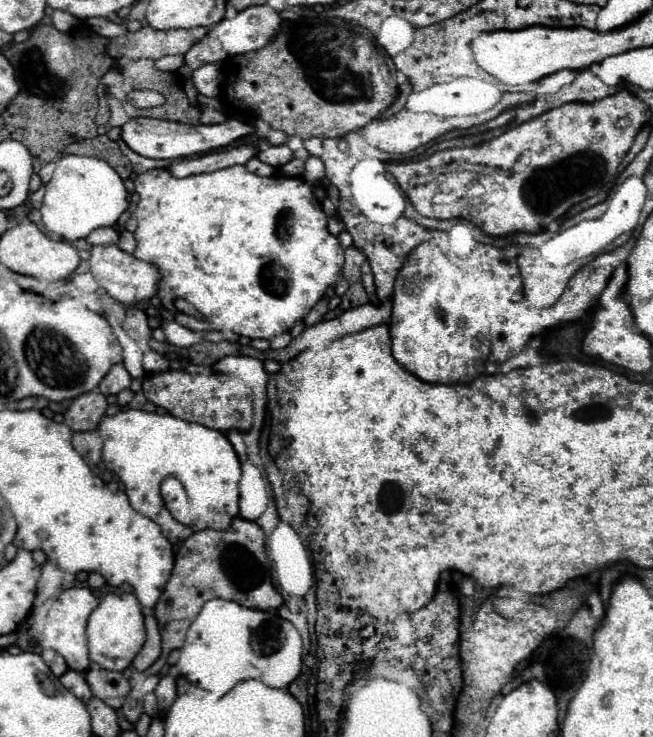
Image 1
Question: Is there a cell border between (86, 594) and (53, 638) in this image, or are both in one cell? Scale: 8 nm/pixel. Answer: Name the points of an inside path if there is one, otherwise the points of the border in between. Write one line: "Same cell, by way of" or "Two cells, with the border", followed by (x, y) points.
Same cell, by way of (51, 634)

